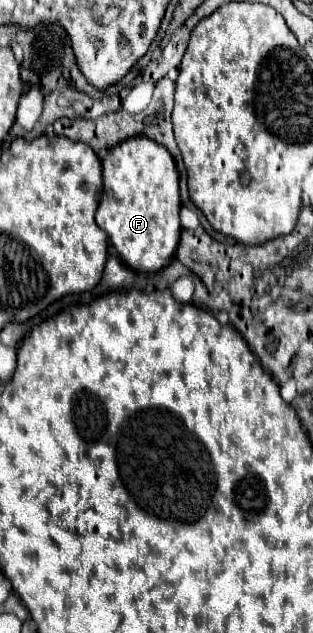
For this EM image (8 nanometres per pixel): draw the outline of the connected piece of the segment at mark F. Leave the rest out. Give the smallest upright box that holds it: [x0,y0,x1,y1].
[96,137,180,273]

